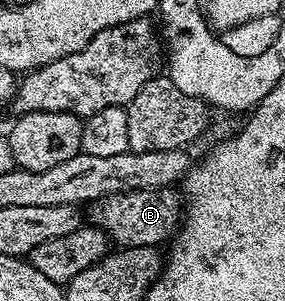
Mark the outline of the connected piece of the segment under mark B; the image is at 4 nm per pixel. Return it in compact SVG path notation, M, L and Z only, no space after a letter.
M170 188L161 190L125 190L109 194L93 207L93 221L105 231L108 239L122 248L131 246L161 247L173 239L184 214L184 198Z

